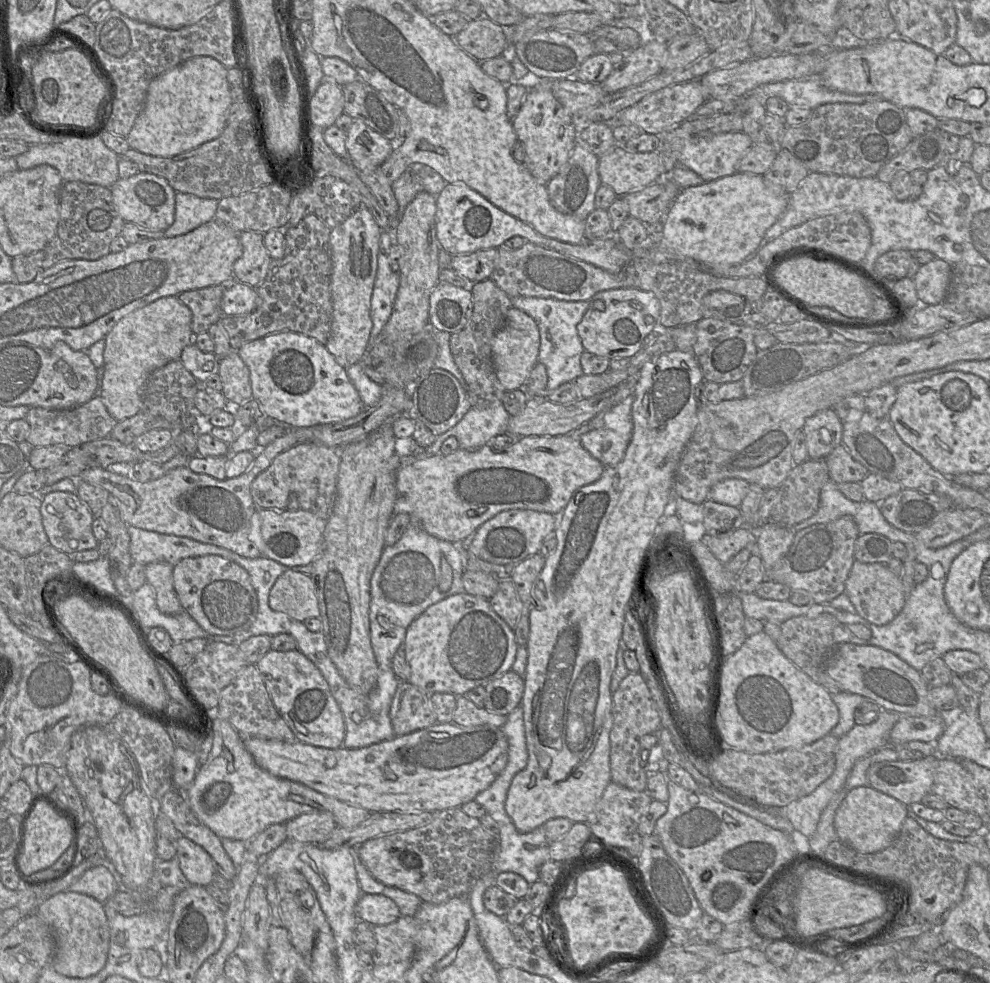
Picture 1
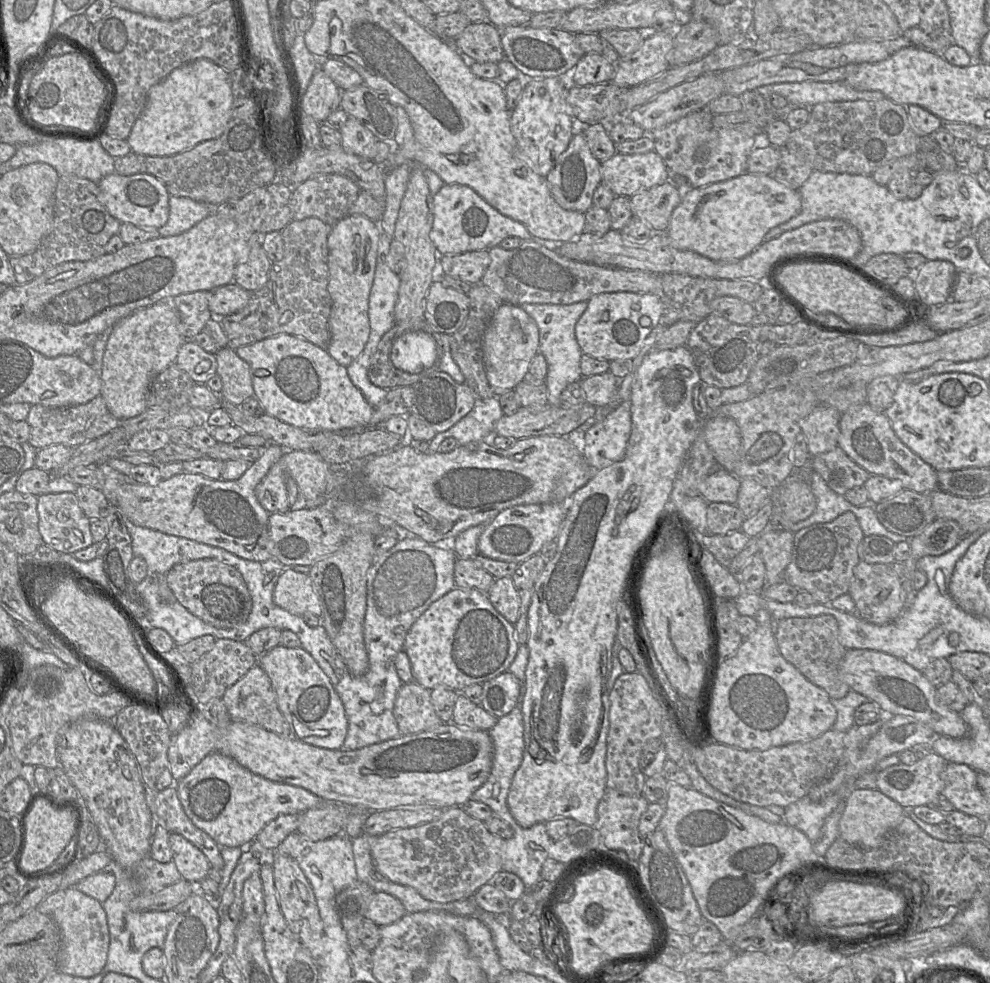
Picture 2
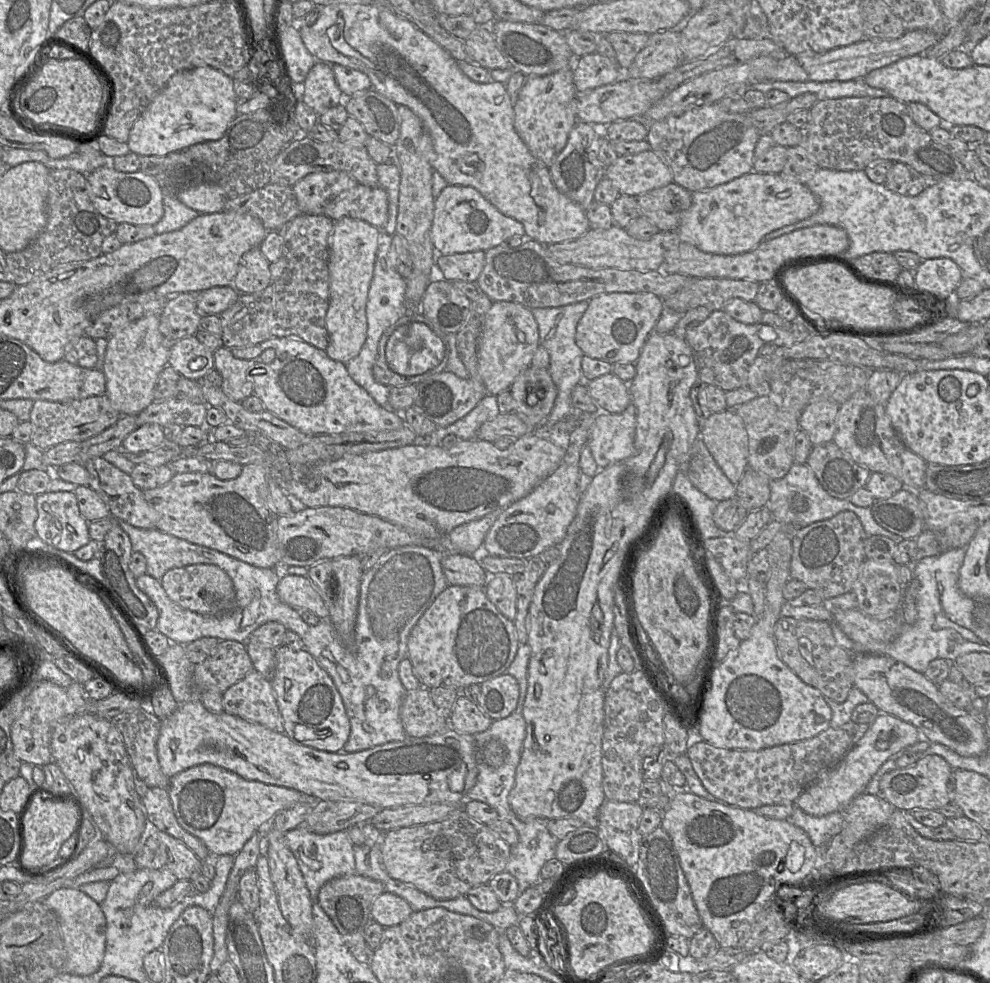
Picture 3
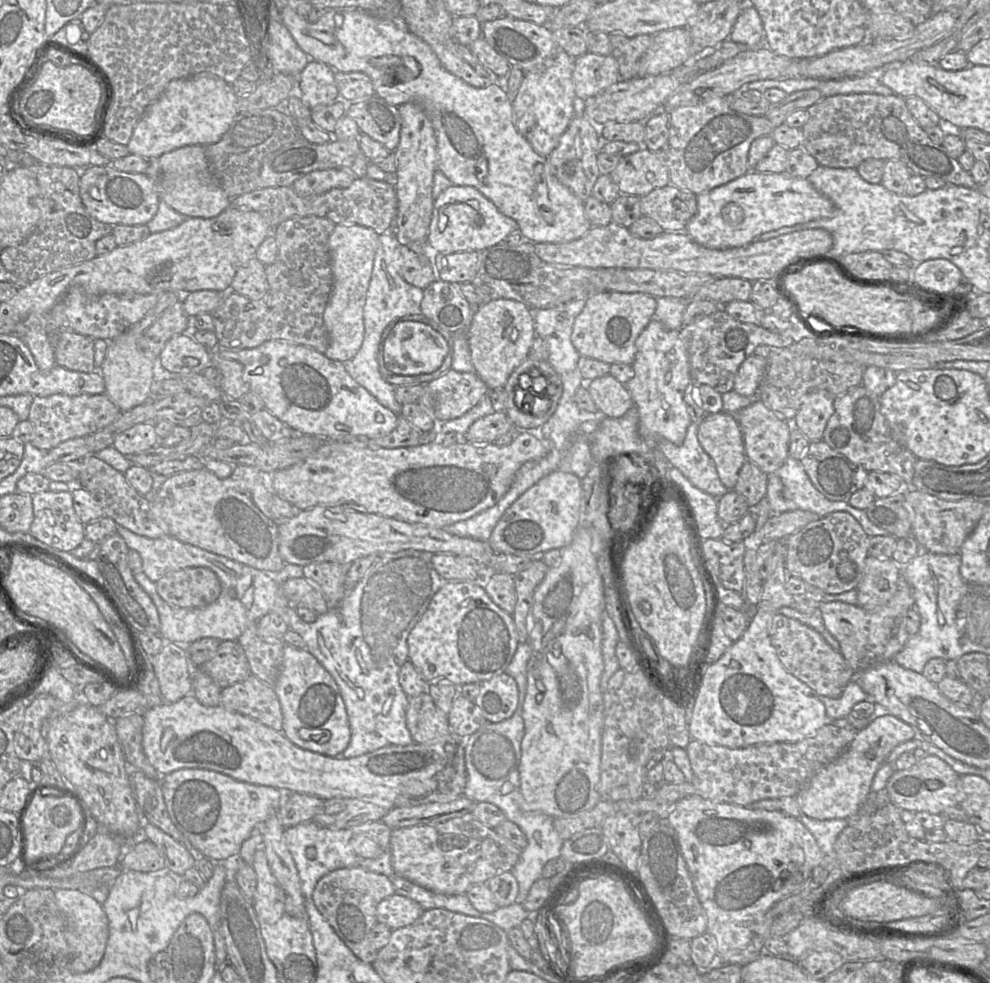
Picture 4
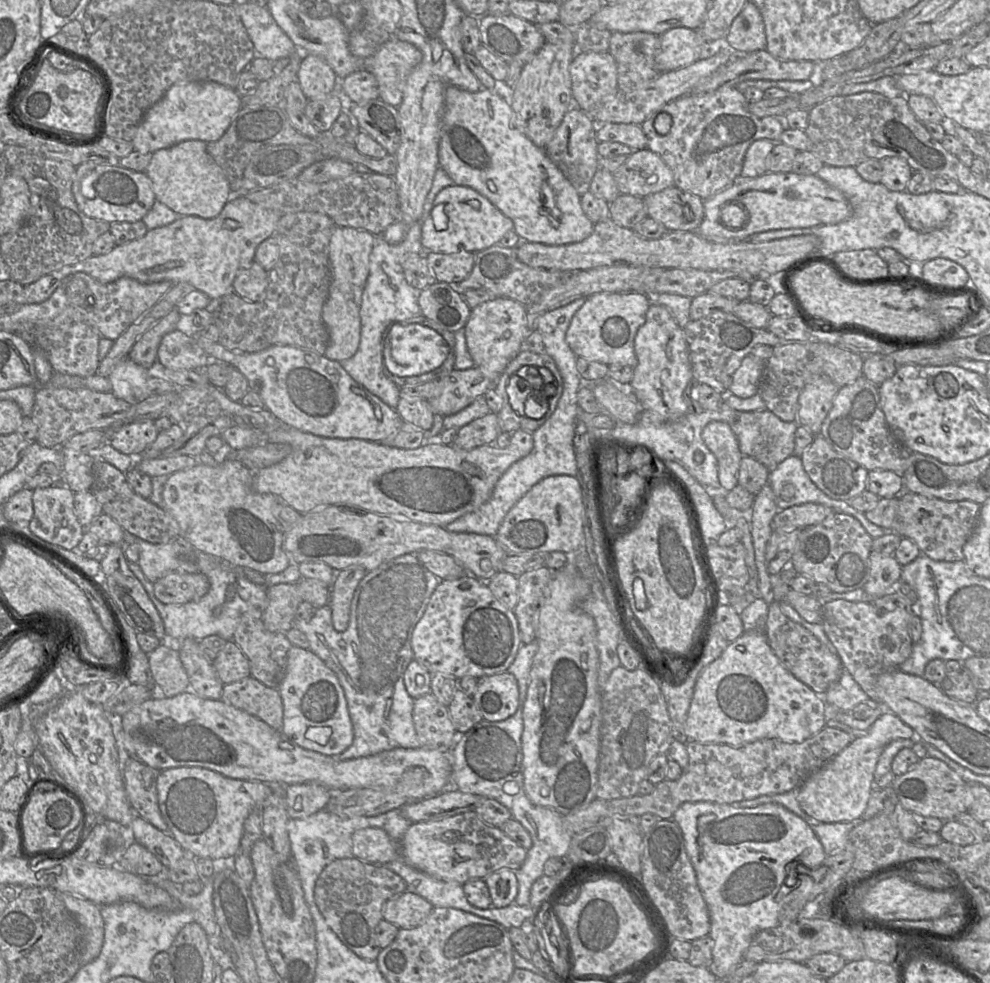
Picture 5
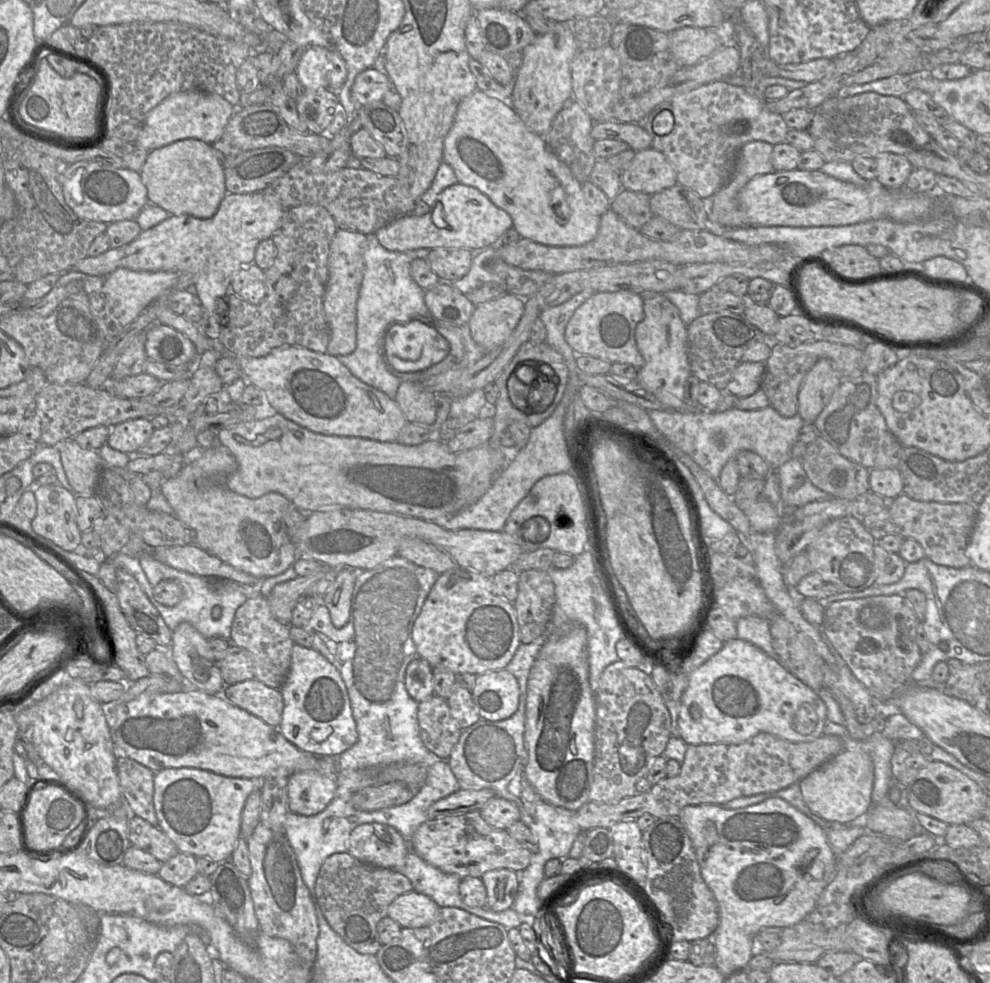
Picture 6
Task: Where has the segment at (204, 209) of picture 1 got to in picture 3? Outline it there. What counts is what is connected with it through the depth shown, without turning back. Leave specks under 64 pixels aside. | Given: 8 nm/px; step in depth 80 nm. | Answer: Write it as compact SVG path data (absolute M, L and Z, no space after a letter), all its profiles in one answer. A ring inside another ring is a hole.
M164 192L163 208L163 217L153 225L156 234L178 230L200 215L198 211L180 202L176 194L165 194Z

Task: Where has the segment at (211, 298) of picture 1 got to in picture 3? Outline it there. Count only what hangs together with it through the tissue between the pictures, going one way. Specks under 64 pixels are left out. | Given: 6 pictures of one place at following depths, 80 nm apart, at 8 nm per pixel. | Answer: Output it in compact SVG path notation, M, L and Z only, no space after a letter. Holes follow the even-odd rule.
M180 293L168 298L160 314L159 331L171 347L178 340L193 336L199 330L201 317L197 309L198 293Z

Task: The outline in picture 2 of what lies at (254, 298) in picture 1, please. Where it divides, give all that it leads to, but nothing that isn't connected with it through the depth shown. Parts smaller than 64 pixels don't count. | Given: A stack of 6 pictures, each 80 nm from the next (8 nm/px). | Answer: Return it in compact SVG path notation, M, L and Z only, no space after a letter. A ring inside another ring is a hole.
M232 282L213 291L209 308L214 317L223 318L242 310L250 299L250 292Z

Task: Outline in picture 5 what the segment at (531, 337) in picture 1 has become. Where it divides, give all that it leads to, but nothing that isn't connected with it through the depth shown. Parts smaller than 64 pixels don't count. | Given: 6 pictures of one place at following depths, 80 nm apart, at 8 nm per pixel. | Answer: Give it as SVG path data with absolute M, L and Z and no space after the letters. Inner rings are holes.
M496 297L471 310L464 331L474 365L495 384L507 365L521 351L529 335L526 307L513 299Z

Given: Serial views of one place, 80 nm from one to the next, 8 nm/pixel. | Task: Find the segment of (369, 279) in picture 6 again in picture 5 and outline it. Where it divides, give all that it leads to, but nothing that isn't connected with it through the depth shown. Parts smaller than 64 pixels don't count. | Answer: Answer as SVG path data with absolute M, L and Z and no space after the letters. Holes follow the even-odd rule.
M422 222L410 224L404 240L396 245L387 243L382 235L374 236L373 248L369 256L369 275L363 290L360 308L361 335L359 348L354 356L340 361L345 371L356 382L393 409L396 409L400 399L400 387L384 373L384 340L392 324L404 323L422 313L418 303L422 290L408 284L401 265L401 258L405 253L425 255L430 253L424 250L421 244L421 224Z

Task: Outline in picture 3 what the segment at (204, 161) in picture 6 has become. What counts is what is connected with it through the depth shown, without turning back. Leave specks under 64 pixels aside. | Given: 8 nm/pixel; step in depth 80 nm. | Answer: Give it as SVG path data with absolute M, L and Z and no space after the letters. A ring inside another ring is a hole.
M201 183L179 191L176 198L200 214L216 213L224 209L227 194L215 183Z

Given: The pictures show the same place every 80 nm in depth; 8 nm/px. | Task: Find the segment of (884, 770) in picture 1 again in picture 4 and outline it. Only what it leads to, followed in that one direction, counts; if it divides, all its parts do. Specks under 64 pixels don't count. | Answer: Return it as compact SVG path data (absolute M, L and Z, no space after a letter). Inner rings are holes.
M927 755L919 759L909 769L895 771L885 789L893 805L913 813L942 814L949 807L960 806L961 802L960 775L935 755Z

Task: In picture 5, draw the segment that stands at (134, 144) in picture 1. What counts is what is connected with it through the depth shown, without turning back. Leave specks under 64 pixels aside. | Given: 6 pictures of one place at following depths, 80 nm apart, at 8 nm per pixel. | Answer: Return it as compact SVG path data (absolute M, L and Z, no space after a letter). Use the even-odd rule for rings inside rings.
M212 81L176 83L144 114L131 143L135 151L153 154L186 140L215 142L224 135L241 108L242 97L235 89Z

